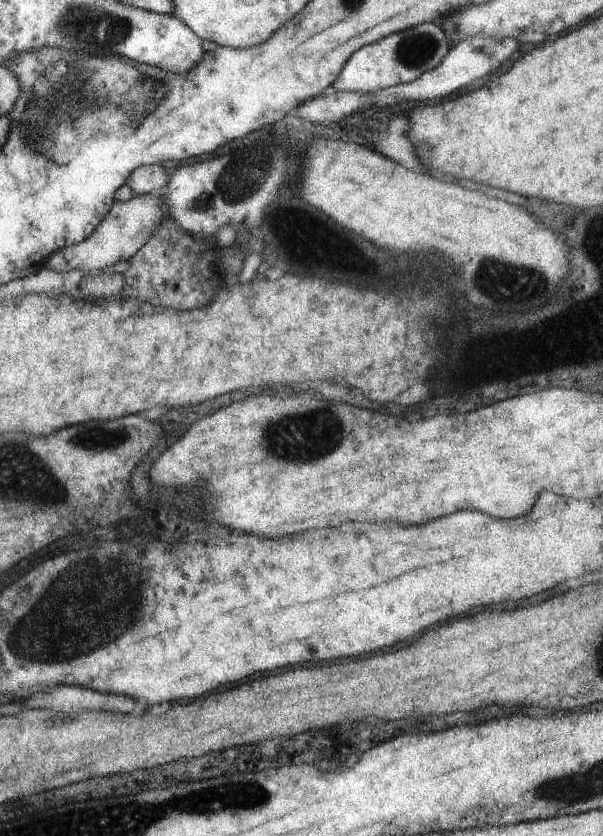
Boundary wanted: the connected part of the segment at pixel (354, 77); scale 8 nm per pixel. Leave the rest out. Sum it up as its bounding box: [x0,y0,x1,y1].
[329,22,451,94]

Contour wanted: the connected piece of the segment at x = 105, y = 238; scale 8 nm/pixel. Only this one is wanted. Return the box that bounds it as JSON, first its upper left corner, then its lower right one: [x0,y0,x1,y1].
[43,193,169,273]

